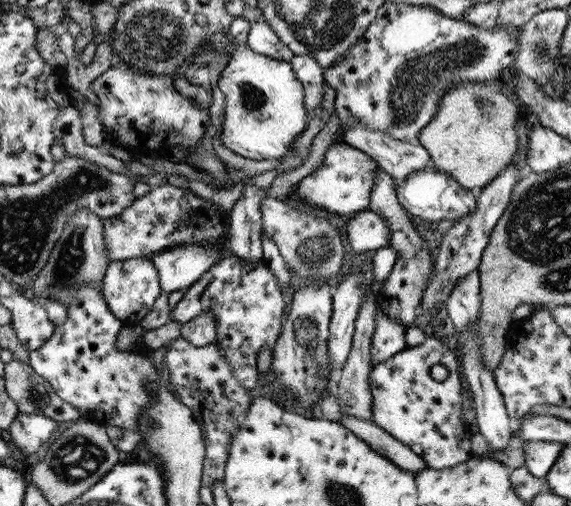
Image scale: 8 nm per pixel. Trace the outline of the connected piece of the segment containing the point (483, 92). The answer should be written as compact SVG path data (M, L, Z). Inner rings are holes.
M468 82L454 86L440 98L436 116L420 130L418 140L428 150L435 168L450 174L460 186L479 191L515 159L518 105L499 91L498 82Z

